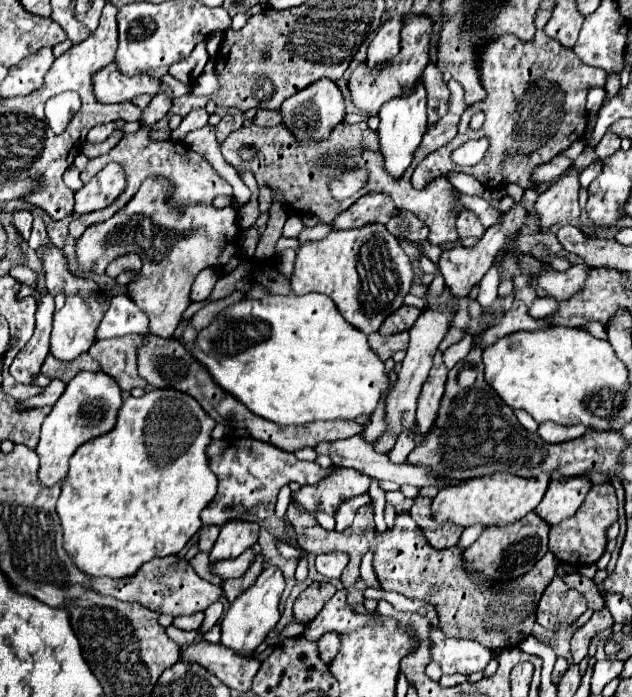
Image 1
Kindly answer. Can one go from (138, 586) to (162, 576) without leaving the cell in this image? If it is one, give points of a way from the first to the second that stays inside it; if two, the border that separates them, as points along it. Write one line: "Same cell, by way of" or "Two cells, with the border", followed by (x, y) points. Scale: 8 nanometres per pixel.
Same cell, by way of (150, 585)

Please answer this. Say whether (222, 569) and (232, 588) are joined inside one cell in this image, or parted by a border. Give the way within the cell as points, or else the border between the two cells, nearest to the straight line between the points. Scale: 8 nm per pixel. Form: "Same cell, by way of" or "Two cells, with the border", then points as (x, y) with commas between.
Two cells, with the border (225, 581), (244, 576), (248, 568), (254, 563), (257, 555)

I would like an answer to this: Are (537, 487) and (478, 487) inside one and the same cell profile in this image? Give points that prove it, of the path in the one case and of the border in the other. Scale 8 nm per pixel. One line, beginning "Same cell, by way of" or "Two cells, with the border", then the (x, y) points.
Same cell, by way of (503, 495), (488, 492), (478, 489)

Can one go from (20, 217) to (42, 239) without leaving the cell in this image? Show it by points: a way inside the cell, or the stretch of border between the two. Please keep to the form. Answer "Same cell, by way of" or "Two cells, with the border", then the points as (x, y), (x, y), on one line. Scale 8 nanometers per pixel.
Two cells, with the border (28, 243), (28, 240), (31, 236), (33, 218)

